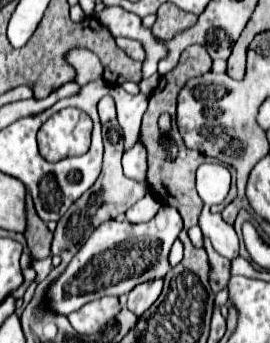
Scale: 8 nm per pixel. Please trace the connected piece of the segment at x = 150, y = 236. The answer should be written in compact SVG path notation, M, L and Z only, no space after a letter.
M162 205L156 217L148 223L130 223L130 221L102 223L80 247L80 251L70 261L66 271L50 285L46 293L50 309L68 315L90 301L102 299L104 295L120 297L124 293L130 293L130 289L134 289L142 281L164 279L166 273L172 269L172 265L168 263L168 255L180 231L182 231L182 217L170 205Z

